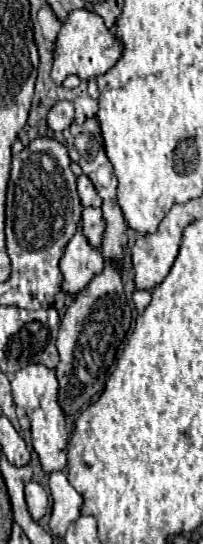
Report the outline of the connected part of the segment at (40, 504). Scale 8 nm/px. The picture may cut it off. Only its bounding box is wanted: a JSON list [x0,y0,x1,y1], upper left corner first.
[26,481,48,521]

